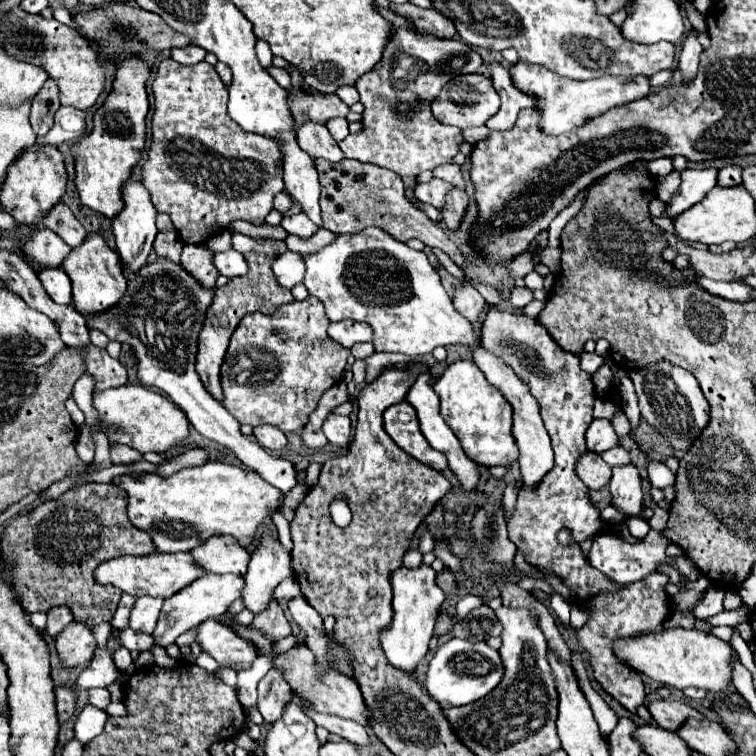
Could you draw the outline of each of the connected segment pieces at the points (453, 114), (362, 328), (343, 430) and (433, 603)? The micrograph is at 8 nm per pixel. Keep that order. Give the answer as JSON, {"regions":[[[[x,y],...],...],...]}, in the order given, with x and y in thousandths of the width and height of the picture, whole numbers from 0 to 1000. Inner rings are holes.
{"regions":[[[[612,98],[591,108],[591,114],[586,114],[583,124],[570,138],[570,146],[573,146],[575,159],[594,164],[594,167],[604,167],[610,172],[639,167],[644,156],[649,156],[660,146],[660,124],[655,122],[649,103],[639,98]]],[[[454,423],[454,426],[440,426],[433,437],[433,444],[451,455],[454,460],[464,460],[472,452],[491,452],[493,450],[493,437],[483,426],[467,426],[467,423]]],[[[435,548],[430,561],[427,561],[427,571],[430,571],[430,577],[433,577],[433,582],[438,587],[459,593],[462,574],[464,574],[464,556],[462,556],[462,550]]],[[[557,746],[552,751],[536,751],[520,754],[517,759],[517,778],[520,778],[520,825],[504,839],[504,852],[509,860],[512,873],[536,889],[544,889],[552,884],[552,878],[565,868],[567,862],[567,847],[573,841],[573,828],[578,810],[589,794],[583,778],[575,772],[575,754],[565,746]]]]}

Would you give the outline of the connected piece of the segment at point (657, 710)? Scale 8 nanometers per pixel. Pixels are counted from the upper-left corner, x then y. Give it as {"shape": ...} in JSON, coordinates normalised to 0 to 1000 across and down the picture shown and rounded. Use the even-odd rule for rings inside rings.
{"shape":[[[861,926],[856,939],[861,942],[869,960],[888,968],[893,968],[906,955],[906,950],[930,950],[919,937],[893,926]]]}

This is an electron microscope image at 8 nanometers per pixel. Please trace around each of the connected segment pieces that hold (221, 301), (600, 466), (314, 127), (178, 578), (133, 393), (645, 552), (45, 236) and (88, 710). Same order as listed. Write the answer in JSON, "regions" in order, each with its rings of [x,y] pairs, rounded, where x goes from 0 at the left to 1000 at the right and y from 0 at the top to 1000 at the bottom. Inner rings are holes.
{"regions":[[[[324,333],[324,341],[329,349],[329,360],[324,365],[303,368],[303,373],[295,381],[284,381],[284,399],[279,399],[279,405],[274,407],[274,426],[269,426],[269,437],[263,442],[263,466],[261,466],[258,487],[261,487],[266,505],[276,516],[276,521],[287,529],[295,529],[290,489],[292,489],[292,481],[295,481],[295,474],[303,458],[303,447],[308,437],[313,434],[316,423],[329,413],[361,415],[369,405],[390,397],[385,384],[374,384],[374,378],[369,378],[369,373],[361,365],[358,347],[364,344],[364,339],[353,339],[343,333]]],[[[776,598],[763,611],[763,630],[779,648],[795,648],[808,635],[808,616],[787,598]]],[[[406,161],[401,169],[396,169],[393,175],[393,188],[396,193],[409,201],[411,209],[430,209],[435,214],[448,214],[454,212],[454,201],[446,193],[446,188],[438,183],[435,172],[430,164],[419,164],[419,161]]],[[[205,730],[194,735],[157,735],[147,738],[128,749],[123,757],[126,767],[131,772],[147,772],[155,775],[160,783],[173,788],[205,788],[205,791],[226,791],[231,783],[269,762],[269,754],[255,743],[250,730]]],[[[165,508],[157,513],[147,513],[123,521],[123,537],[128,542],[135,557],[134,566],[143,577],[146,586],[160,586],[173,590],[176,595],[192,601],[192,598],[208,598],[216,601],[229,590],[237,590],[247,574],[250,574],[250,558],[237,537],[224,532],[221,524],[202,519],[184,508]],[[159,567],[163,567],[160,573]]],[[[858,701],[853,714],[845,720],[832,720],[816,706],[798,704],[790,709],[790,714],[784,714],[784,722],[782,722],[776,738],[779,738],[779,745],[792,757],[798,757],[803,765],[808,765],[819,772],[835,772],[835,770],[843,770],[843,767],[853,765],[856,759],[866,757],[872,743],[882,738],[882,733],[880,733],[882,722],[885,722],[885,714],[877,712],[877,706],[869,701]]],[[[49,304],[33,323],[30,323],[33,341],[41,347],[52,347],[60,354],[75,354],[94,333],[94,328],[70,307],[70,304]]],[[[115,931],[110,937],[110,942],[104,944],[102,955],[99,955],[99,976],[107,981],[107,984],[115,984],[118,979],[123,979],[126,974],[134,971],[134,966],[138,964],[142,954],[143,944]]]]}

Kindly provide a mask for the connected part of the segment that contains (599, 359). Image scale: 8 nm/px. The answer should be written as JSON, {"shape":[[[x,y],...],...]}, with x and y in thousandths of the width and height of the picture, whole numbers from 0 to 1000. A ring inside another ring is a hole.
{"shape":[[[771,466],[771,468],[766,468],[766,474],[769,474],[769,487],[774,489],[774,492],[779,492],[779,495],[787,495],[790,492],[790,487],[798,481],[798,479],[803,479],[803,474],[800,471],[792,471],[792,468],[779,468],[779,466]]]}

